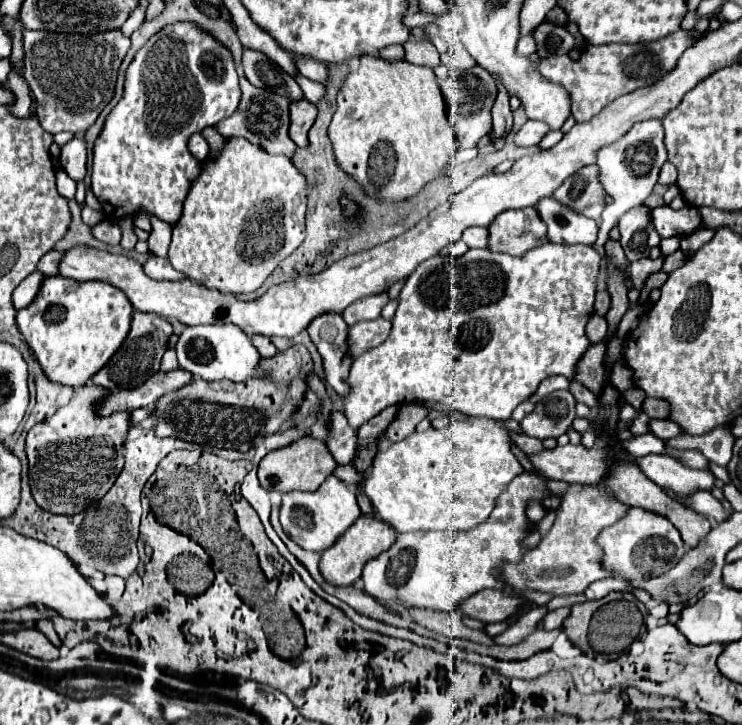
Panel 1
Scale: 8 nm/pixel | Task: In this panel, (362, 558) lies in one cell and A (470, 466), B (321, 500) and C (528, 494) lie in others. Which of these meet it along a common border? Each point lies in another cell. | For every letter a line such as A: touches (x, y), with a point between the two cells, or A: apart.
A: touches (384, 521)
B: touches (341, 535)
C: touches (378, 555)

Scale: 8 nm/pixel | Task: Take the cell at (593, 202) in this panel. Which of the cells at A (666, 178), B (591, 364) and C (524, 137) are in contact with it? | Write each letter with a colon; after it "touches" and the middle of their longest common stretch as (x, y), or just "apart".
A: apart
B: apart
C: apart

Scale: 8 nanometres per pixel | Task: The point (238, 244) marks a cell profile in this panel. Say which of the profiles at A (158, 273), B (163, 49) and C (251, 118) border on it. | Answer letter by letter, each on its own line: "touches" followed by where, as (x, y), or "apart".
A: touches (174, 267)
B: touches (186, 195)
C: touches (260, 147)

